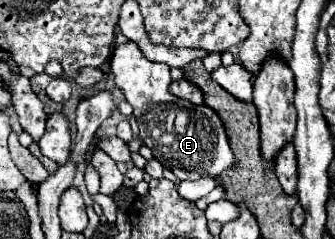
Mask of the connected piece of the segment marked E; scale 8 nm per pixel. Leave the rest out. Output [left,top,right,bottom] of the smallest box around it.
[110,41,236,181]

